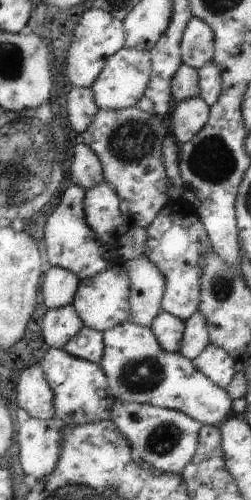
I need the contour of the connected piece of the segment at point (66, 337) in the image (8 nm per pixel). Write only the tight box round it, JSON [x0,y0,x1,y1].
[41,304,83,349]

